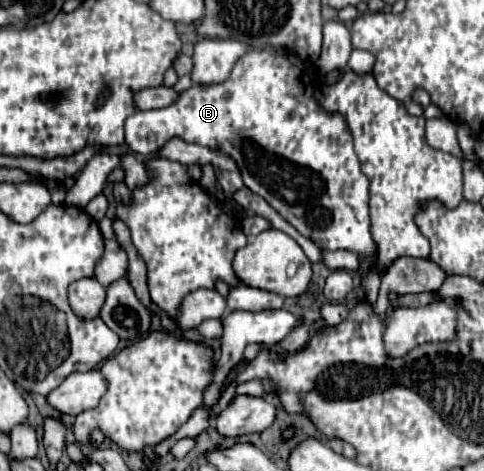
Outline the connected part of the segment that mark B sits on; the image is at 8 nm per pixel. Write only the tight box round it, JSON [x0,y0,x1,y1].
[125,46,375,254]

